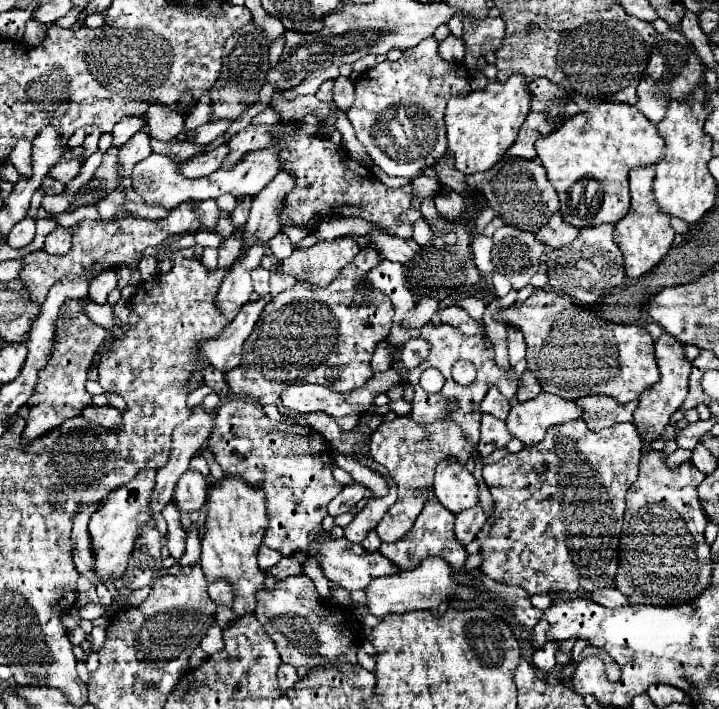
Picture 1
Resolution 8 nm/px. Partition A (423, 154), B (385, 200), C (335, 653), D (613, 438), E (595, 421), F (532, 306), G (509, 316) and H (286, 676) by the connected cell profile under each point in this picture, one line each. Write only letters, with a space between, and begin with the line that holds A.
A
B
C
D
E
F G
H

